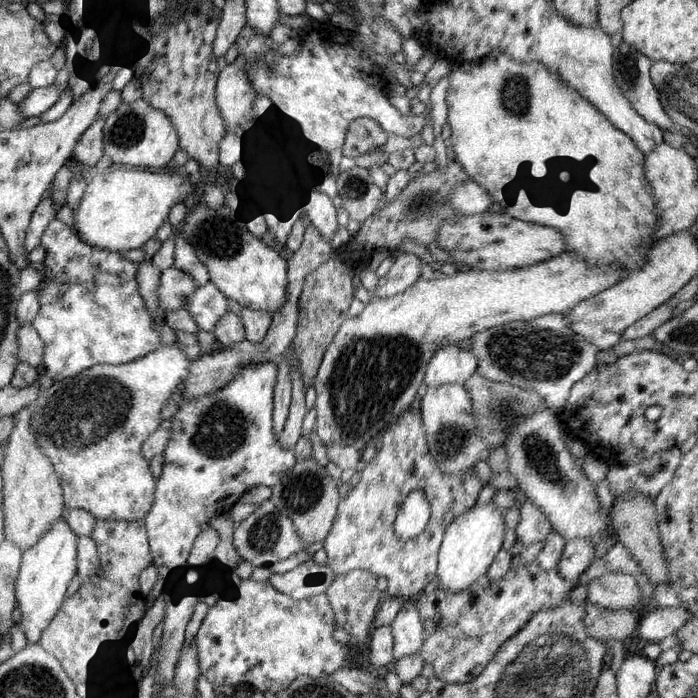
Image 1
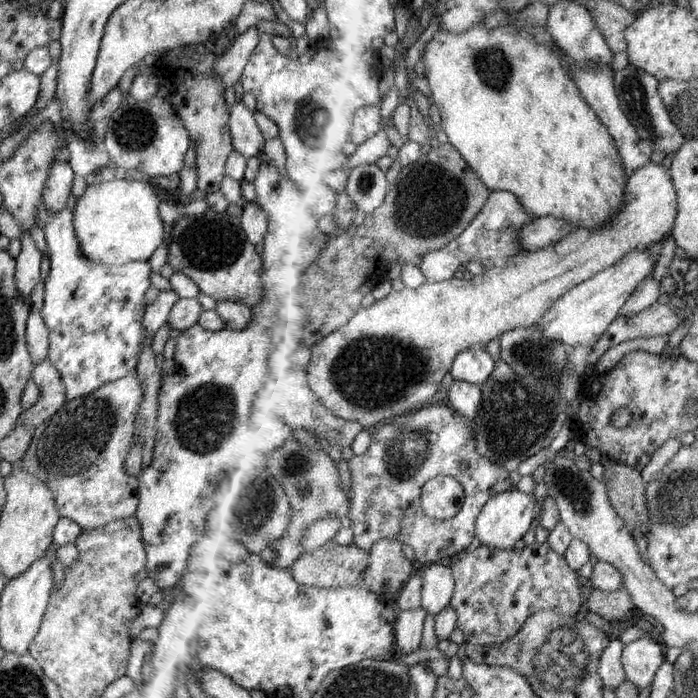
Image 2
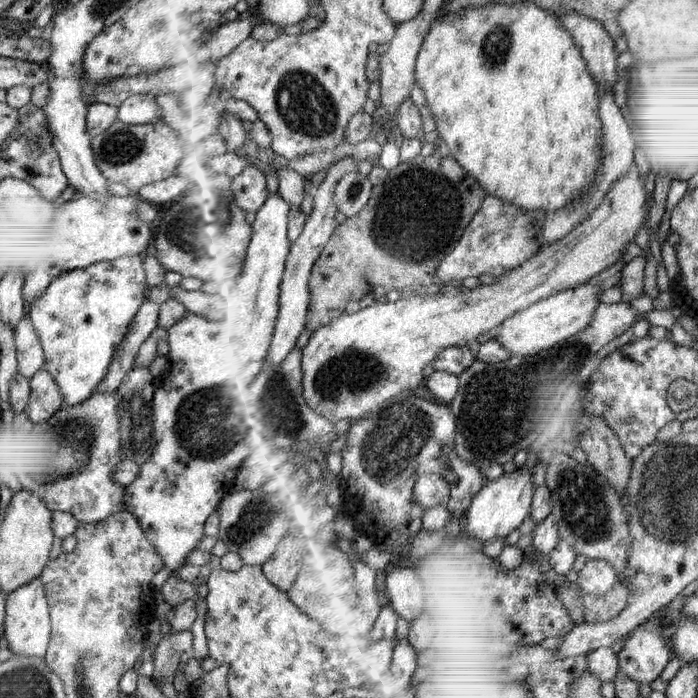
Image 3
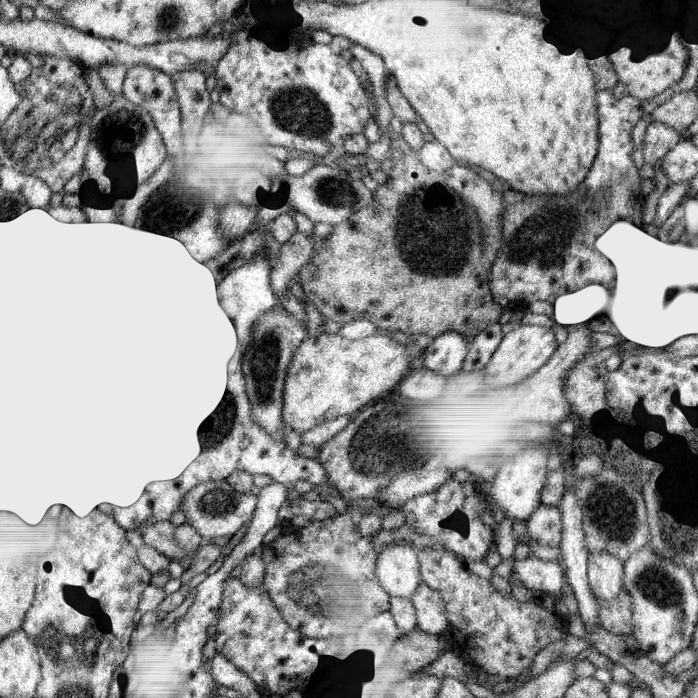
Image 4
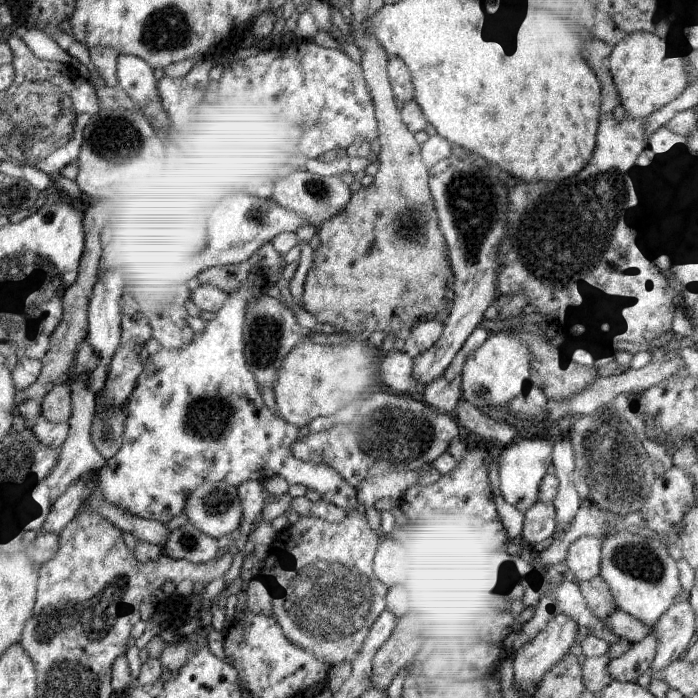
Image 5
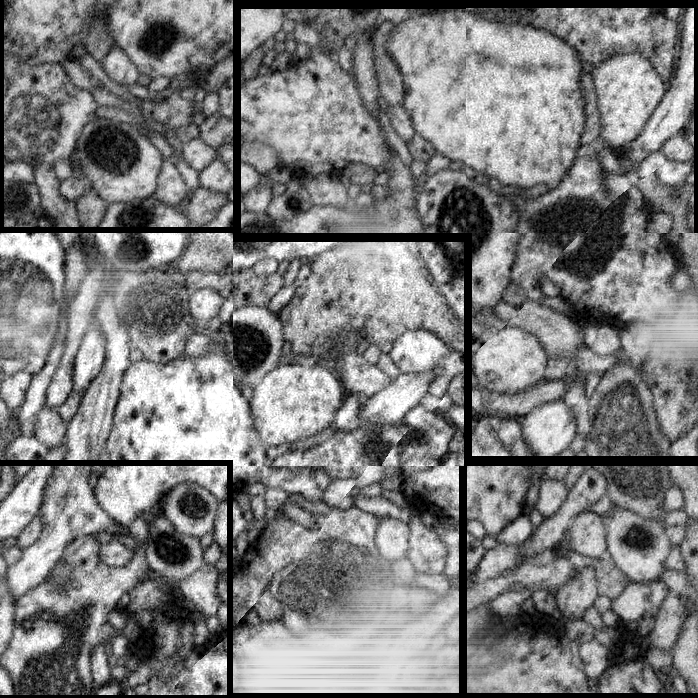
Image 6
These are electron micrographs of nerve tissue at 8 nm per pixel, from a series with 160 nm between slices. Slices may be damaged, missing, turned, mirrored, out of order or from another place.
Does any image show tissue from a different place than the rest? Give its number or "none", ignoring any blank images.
none

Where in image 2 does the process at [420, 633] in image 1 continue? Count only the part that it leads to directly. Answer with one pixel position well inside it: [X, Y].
[438, 581]

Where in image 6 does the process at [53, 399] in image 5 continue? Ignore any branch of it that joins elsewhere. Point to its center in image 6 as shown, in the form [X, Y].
[50, 428]

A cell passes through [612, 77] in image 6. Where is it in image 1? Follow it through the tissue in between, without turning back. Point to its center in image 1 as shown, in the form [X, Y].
[668, 25]

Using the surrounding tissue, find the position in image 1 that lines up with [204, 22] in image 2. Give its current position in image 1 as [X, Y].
[187, 16]

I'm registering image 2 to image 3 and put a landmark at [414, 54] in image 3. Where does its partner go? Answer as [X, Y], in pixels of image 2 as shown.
[414, 51]

